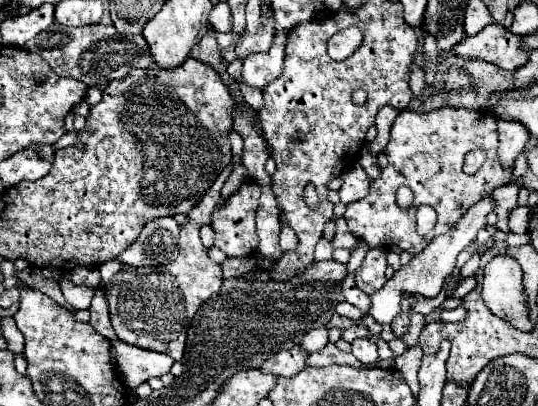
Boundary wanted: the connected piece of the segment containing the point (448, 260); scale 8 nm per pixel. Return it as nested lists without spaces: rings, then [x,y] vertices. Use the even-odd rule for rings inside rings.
[[[487,194],[483,200],[479,200],[479,204],[475,204],[473,208],[469,208],[467,216],[463,216],[455,228],[451,228],[451,232],[433,238],[427,248],[413,256],[413,260],[407,266],[401,266],[401,270],[397,270],[393,274],[393,278],[389,278],[385,282],[385,286],[381,290],[377,290],[375,294],[371,294],[371,308],[369,308],[369,316],[375,318],[375,322],[379,324],[391,324],[391,320],[401,312],[401,296],[403,294],[419,294],[425,298],[435,298],[441,292],[443,280],[455,270],[455,258],[457,254],[471,242],[475,240],[477,232],[481,228],[485,228],[487,224],[487,214],[493,210],[493,198],[491,194]]]

